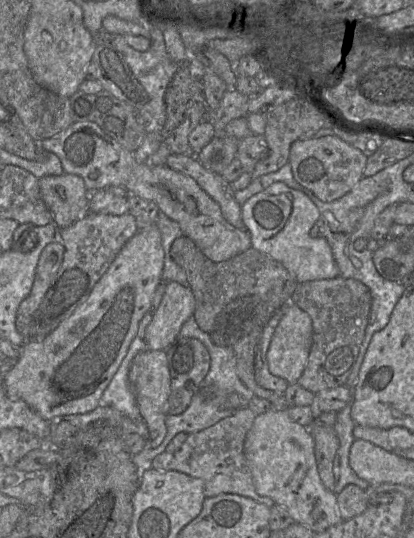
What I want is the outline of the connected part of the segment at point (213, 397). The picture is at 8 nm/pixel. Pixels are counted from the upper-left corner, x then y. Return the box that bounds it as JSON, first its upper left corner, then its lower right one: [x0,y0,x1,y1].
[132,316,255,483]

